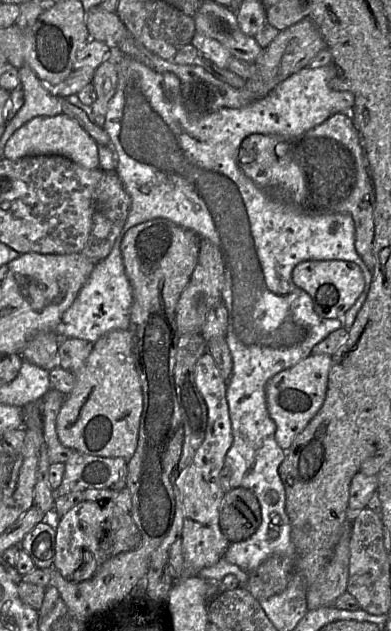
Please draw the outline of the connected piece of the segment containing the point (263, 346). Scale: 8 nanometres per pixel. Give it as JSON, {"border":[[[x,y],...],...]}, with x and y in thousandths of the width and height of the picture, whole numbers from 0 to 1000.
{"border":[[[317,87],[302,106],[297,146],[279,162],[263,198],[284,220],[284,231],[253,230],[251,242],[253,266],[299,273],[332,312],[332,333],[279,404],[243,420],[143,518],[143,528],[159,537],[197,536],[238,545],[286,523],[330,520],[340,464],[317,426],[309,384],[317,371],[340,358],[422,345],[555,390],[573,425],[568,479],[583,496],[578,539],[596,574],[578,623],[596,700],[575,723],[575,737],[591,748],[591,772],[642,777],[665,797],[670,816],[670,827],[655,843],[629,856],[588,861],[570,884],[634,908],[701,878],[749,886],[752,902],[757,886],[742,824],[729,807],[729,773],[714,750],[726,713],[703,697],[706,672],[685,653],[678,610],[708,591],[788,566],[811,544],[877,518],[875,506],[826,504],[806,494],[795,471],[752,450],[747,429],[760,418],[785,412],[885,412],[918,422],[934,447],[951,441],[951,433],[908,395],[908,360],[898,341],[790,339],[729,317],[693,311],[614,268],[609,238],[619,223],[642,212],[754,217],[826,195],[852,181],[893,179],[905,165],[905,151],[841,138],[844,111],[841,101],[783,105],[716,130],[668,158],[616,171],[568,171],[519,185],[499,185],[481,179],[468,165],[455,120],[437,114],[402,114]]]}

